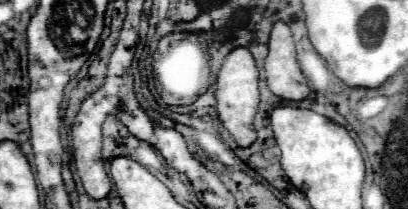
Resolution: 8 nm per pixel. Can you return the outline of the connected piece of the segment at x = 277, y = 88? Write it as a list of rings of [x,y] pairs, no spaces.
[[[275,22],[269,40],[269,54],[265,58],[265,74],[269,90],[291,102],[301,102],[309,96],[309,86],[299,70],[295,56],[295,40],[285,22]]]

